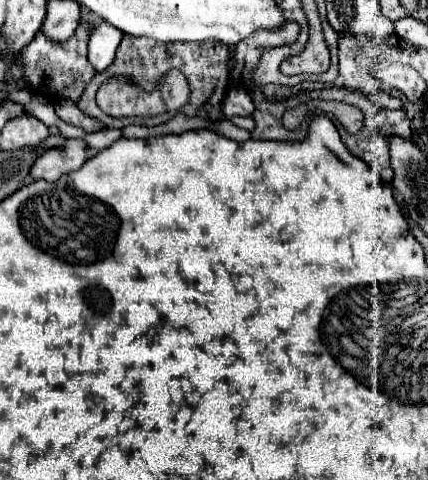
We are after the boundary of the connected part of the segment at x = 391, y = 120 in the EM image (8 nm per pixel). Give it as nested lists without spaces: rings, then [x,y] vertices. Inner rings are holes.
[[[339,89],[339,101],[345,101],[345,103],[353,103],[355,107],[359,107],[365,115],[365,125],[363,129],[357,133],[357,135],[349,135],[341,125],[339,127],[339,135],[341,135],[341,141],[345,143],[345,147],[351,151],[351,155],[363,159],[387,185],[393,181],[395,173],[393,173],[393,167],[391,167],[391,157],[389,157],[389,141],[387,137],[401,137],[401,139],[407,139],[411,141],[411,129],[409,129],[409,119],[405,115],[403,109],[397,109],[397,111],[389,111],[389,109],[383,109],[375,103],[371,103],[363,93],[357,93],[357,91],[349,91],[349,89]]]

